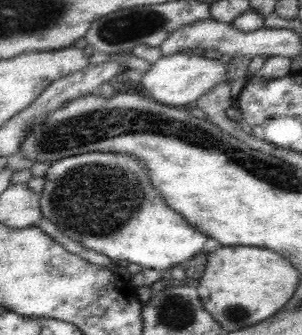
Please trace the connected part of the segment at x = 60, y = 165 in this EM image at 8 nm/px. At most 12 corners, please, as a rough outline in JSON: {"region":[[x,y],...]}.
{"region":[[138,158],[53,161],[40,209],[64,235],[143,268],[208,236]]}

